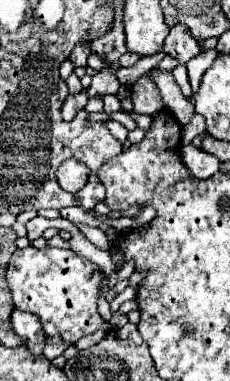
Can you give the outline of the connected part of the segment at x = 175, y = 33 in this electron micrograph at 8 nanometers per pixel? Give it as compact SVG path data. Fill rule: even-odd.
M176 23L166 37L166 49L164 51L168 51L180 63L186 63L194 55L198 55L200 45L198 45L198 41L194 41L194 37L190 37L190 31L186 29L186 25Z

